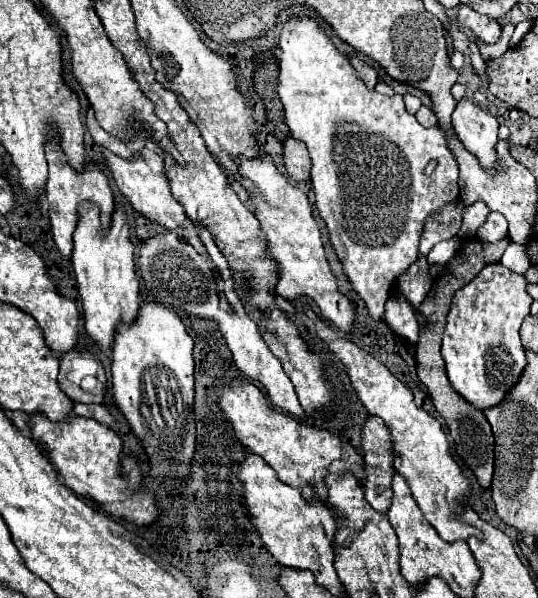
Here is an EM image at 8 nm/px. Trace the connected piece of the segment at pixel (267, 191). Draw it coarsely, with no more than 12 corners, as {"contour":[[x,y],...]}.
{"contour":[[267,153],[241,159],[275,289],[311,299],[351,333],[355,305],[339,293],[307,195]]}

